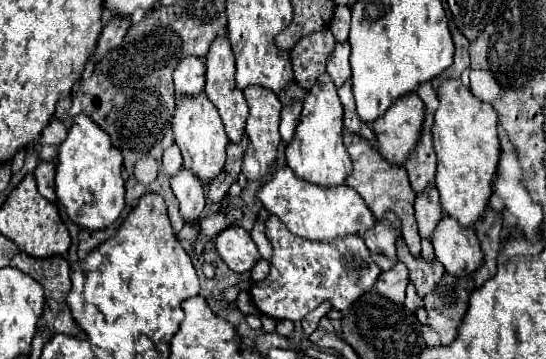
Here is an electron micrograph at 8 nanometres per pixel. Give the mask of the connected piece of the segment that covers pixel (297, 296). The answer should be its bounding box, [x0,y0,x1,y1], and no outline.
[250,216,380,320]

